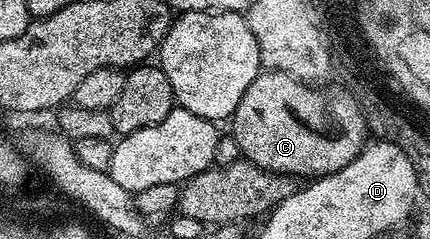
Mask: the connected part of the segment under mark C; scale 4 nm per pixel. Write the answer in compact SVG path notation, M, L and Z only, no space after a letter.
M277 69L262 71L243 91L231 118L231 141L244 160L298 179L326 177L360 155L367 144L364 115L350 93L327 98L294 84Z

